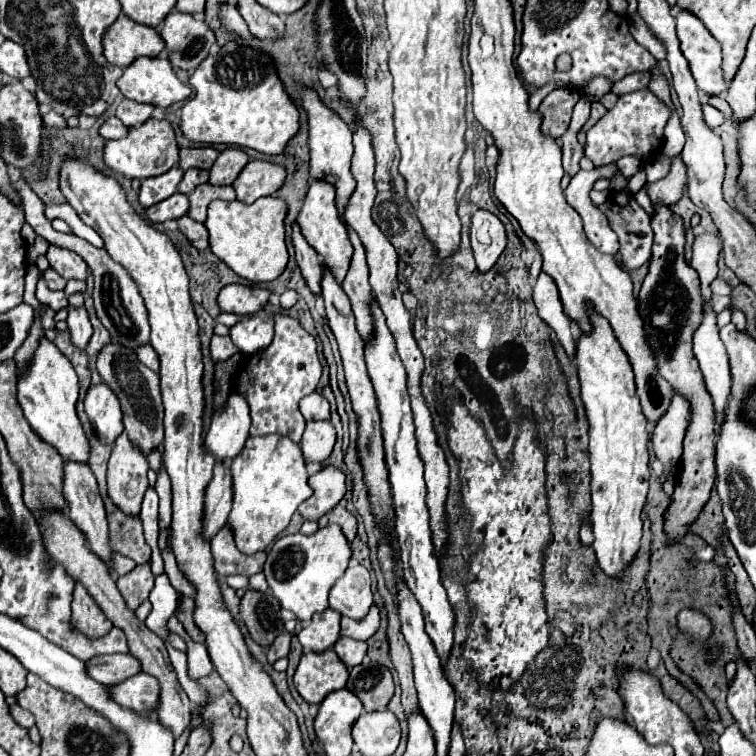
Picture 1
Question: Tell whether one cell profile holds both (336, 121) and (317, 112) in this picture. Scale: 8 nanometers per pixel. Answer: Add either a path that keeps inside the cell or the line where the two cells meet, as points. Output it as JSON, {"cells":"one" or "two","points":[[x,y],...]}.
{"cells":"one","points":[[324,123]]}

